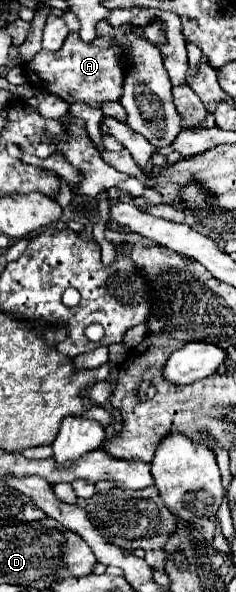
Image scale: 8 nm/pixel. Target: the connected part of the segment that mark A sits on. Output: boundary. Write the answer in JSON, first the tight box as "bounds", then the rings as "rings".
{"bounds":[25,34,123,108],"rings":[[[69,34],[57,52],[41,50],[25,62],[25,72],[31,86],[55,94],[67,104],[81,100],[93,108],[101,108],[105,100],[119,100],[123,88],[123,62],[115,52],[115,44],[107,38],[85,44],[79,40],[79,34]]]}

